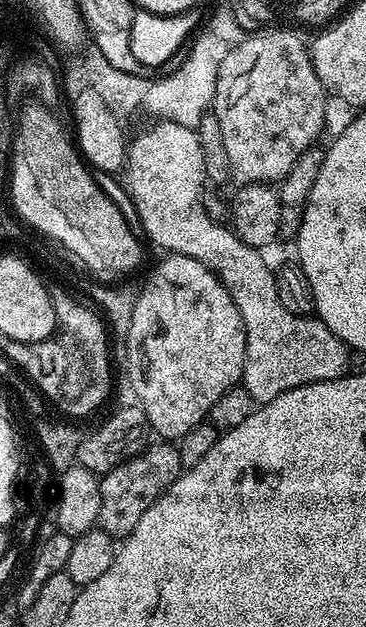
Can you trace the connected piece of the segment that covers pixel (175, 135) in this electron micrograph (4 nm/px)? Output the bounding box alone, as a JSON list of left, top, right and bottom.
[124,120,350,405]

